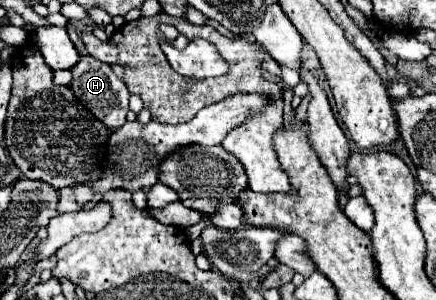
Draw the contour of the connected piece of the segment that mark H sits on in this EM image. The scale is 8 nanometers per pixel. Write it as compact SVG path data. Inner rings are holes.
M81 55L79 63L71 67L71 75L71 91L75 93L79 103L83 103L83 107L87 107L87 111L91 111L107 129L117 129L125 123L125 115L129 111L129 91L107 63L97 61L91 55Z

